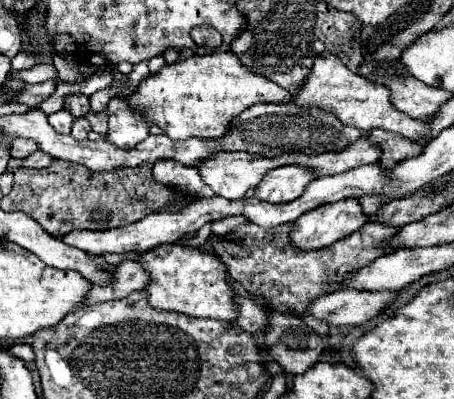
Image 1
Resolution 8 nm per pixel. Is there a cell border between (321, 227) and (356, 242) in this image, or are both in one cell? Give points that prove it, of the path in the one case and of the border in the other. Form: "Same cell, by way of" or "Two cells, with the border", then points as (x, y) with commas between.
Two cells, with the border (307, 251), (328, 247), (335, 243), (335, 241), (344, 239), (346, 236), (351, 235), (351, 233), (358, 231), (368, 222)

